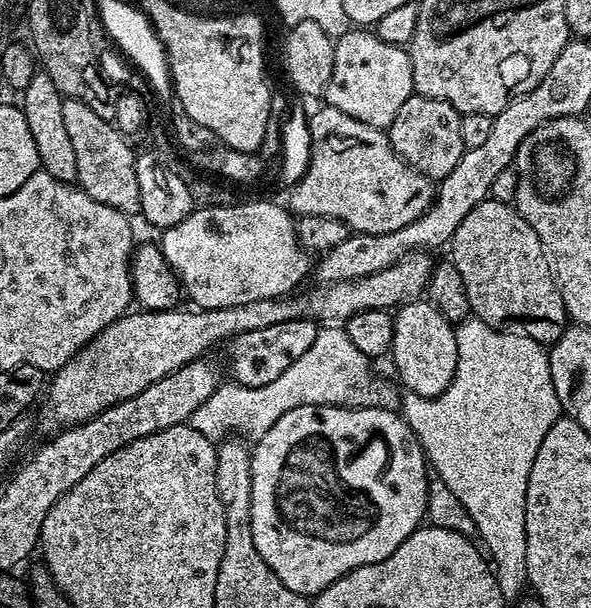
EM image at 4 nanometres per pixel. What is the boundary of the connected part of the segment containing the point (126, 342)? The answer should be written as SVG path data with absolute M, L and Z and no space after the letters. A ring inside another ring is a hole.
M426 250L409 251L395 264L372 275L315 285L304 295L289 294L282 299L249 301L246 305L212 311L132 310L101 329L101 333L97 333L65 366L50 376L45 387L47 404L43 407L47 423L55 427L51 429L66 429L89 421L97 413L129 397L137 397L141 389L149 389L149 385L161 381L161 377L169 377L169 373L189 365L195 359L204 358L208 354L206 351L222 339L229 341L241 333L281 325L294 319L314 319L323 325L339 325L353 317L355 311L398 308L426 292L433 266L433 259L427 255L430 254Z

